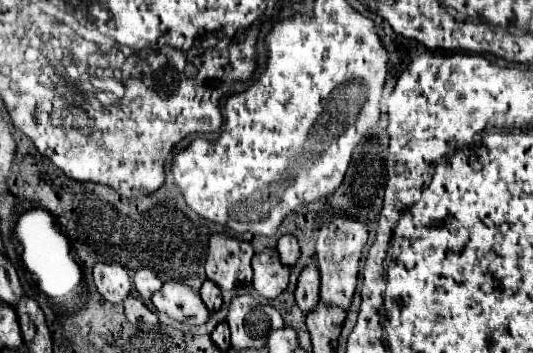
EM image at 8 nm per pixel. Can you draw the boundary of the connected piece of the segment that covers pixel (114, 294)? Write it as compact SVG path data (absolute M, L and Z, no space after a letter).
M96 263L94 269L94 283L98 293L108 299L110 303L122 303L126 295L130 295L130 275L118 263Z

